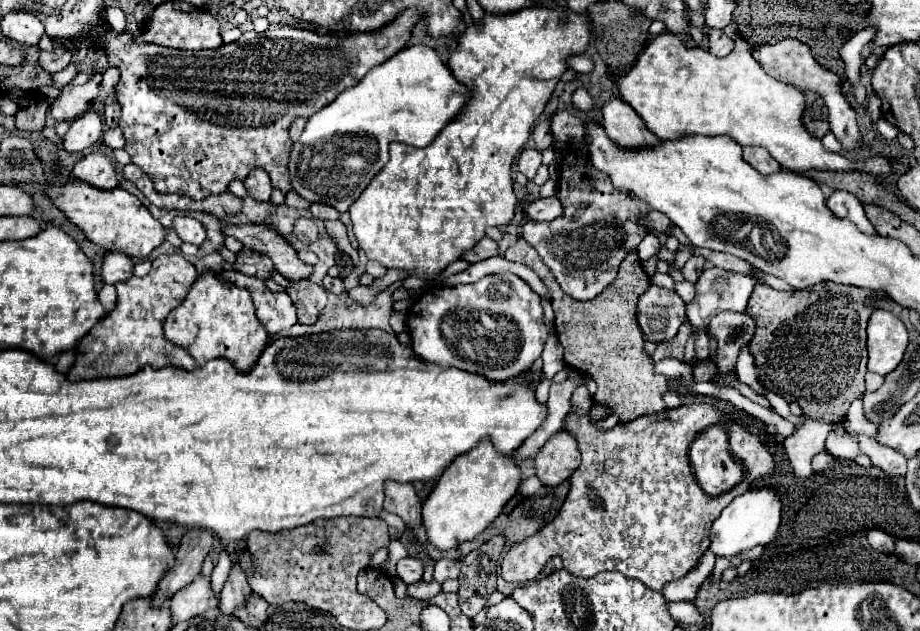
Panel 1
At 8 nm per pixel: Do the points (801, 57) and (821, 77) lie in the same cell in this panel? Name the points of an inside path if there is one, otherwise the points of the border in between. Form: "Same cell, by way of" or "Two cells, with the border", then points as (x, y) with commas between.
Same cell, by way of (810, 70)

